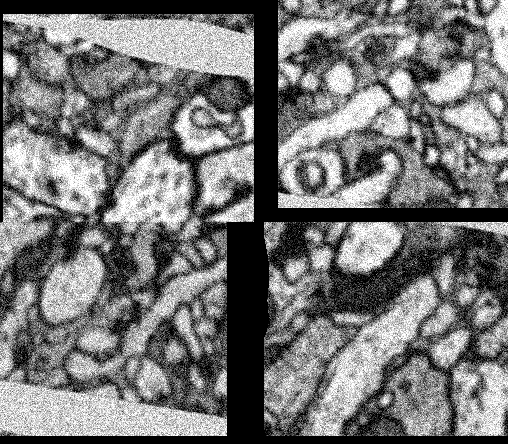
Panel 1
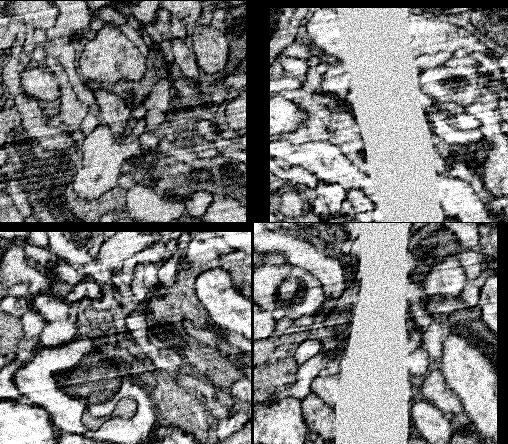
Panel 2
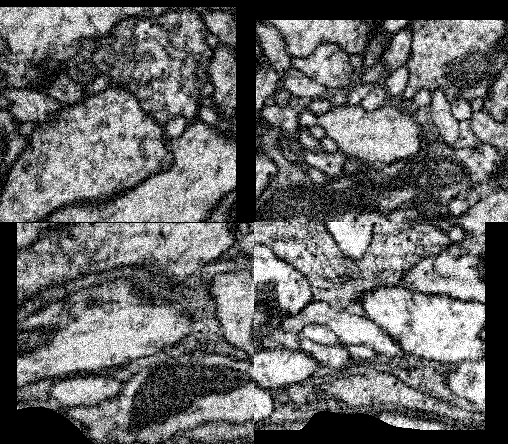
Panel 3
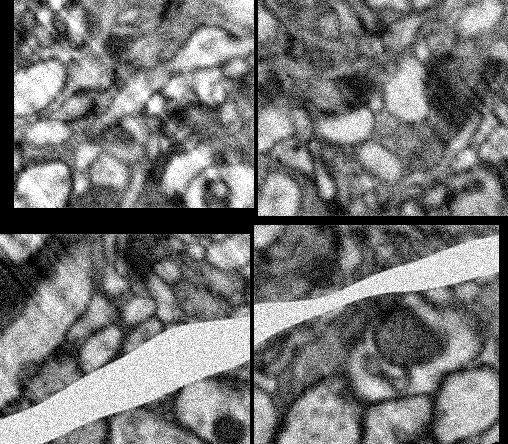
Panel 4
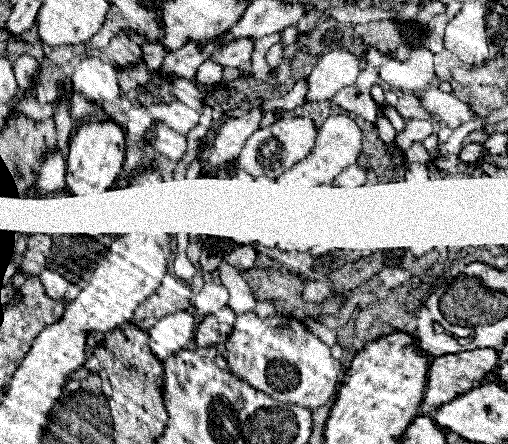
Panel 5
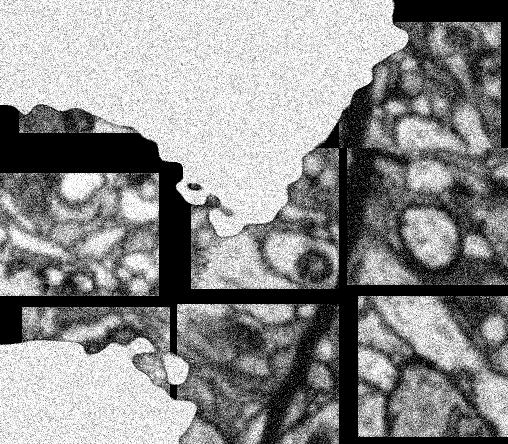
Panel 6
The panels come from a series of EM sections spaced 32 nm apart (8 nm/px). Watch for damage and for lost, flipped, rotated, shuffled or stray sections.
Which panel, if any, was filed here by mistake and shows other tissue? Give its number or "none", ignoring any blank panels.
3

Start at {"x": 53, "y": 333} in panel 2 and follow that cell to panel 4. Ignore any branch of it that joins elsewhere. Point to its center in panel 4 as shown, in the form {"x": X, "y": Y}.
{"x": 440, "y": 295}

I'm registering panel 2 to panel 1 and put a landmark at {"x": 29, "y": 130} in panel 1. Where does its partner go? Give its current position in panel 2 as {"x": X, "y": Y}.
{"x": 278, "y": 403}

